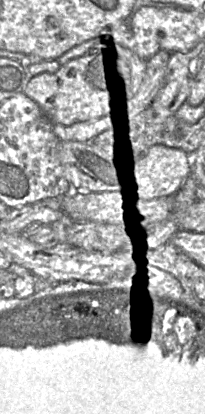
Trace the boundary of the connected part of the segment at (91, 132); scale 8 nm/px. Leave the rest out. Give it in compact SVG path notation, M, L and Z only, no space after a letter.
M123 105L116 110L91 121L76 123L70 126L53 124L53 131L60 140L90 142L106 129L122 120Z

